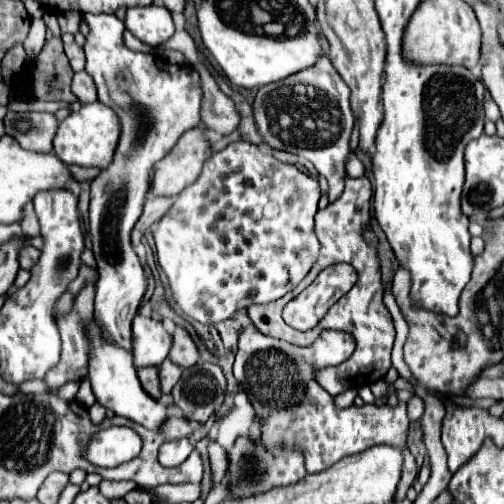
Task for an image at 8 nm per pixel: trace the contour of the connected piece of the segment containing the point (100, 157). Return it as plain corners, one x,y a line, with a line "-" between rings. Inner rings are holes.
94,101
94,103
86,103
80,111
74,111
70,117
66,117
60,123
58,133
54,137
54,153
66,165
106,169
112,163
118,139
120,139
118,115
100,101

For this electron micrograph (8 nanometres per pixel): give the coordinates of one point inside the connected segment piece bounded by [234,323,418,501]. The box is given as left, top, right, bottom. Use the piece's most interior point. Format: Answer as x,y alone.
298,414

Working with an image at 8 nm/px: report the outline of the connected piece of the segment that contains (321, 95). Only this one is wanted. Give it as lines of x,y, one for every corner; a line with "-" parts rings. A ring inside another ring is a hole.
322,57
318,65
288,77
286,81
276,81
258,89
254,99
254,119
256,127
272,149
288,151
294,155
306,157
316,171
326,177
330,191
330,201
338,199
344,191
346,175
346,159
352,153
350,135
354,127
354,117
350,109
350,89
338,71
332,69
328,57

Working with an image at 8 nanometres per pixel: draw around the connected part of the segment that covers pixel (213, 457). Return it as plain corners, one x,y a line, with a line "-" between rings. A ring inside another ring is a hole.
208,443
208,459
210,459
210,469
212,469
212,483
224,479
226,469
228,469
228,453
216,443

